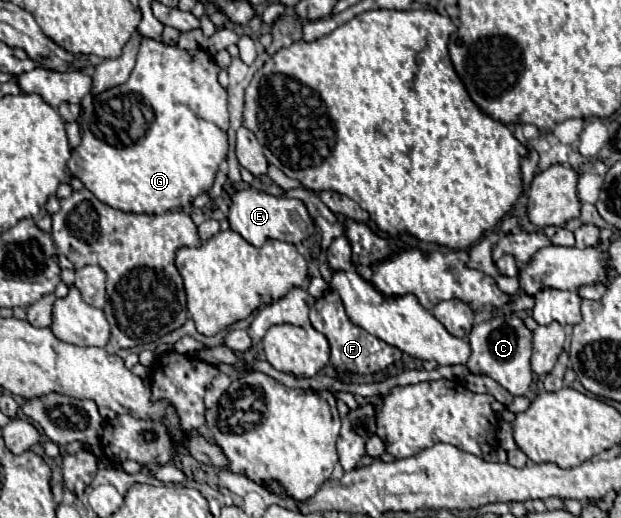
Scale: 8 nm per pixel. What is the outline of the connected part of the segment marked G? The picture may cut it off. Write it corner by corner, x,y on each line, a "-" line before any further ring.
142,39
136,67
124,85
94,97
96,119
82,131
80,145
72,151
68,169
102,203
126,211
160,215
190,205
214,183
218,165
228,153
228,93
218,83
220,67
204,51
184,51
154,39

